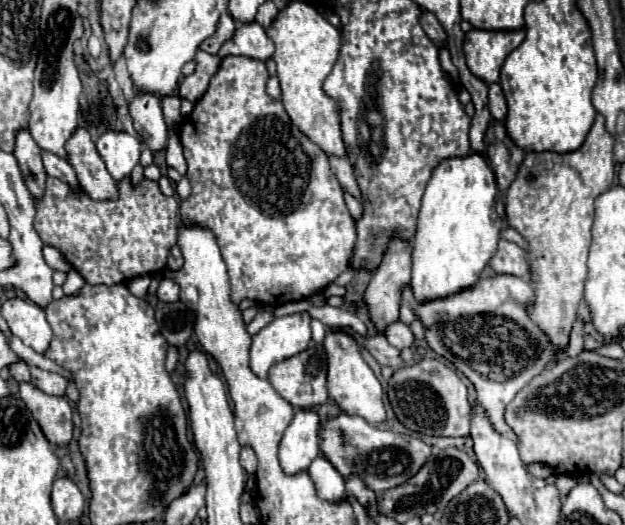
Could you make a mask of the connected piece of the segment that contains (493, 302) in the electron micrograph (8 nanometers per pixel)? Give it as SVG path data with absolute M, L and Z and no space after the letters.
M502 274L482 278L470 288L446 298L420 302L414 308L414 314L424 324L428 346L450 360L476 386L478 402L494 430L514 442L518 442L518 438L504 420L506 406L534 376L560 358L558 348L528 318L526 308L532 300L534 292L530 282Z

